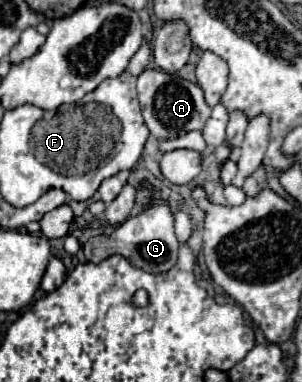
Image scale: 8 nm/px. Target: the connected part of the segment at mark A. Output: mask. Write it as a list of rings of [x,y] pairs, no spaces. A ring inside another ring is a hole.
[[[144,69],[138,75],[138,99],[150,135],[156,139],[176,139],[180,135],[186,135],[188,131],[202,129],[212,111],[206,105],[202,89],[196,83],[190,83],[162,69]]]

